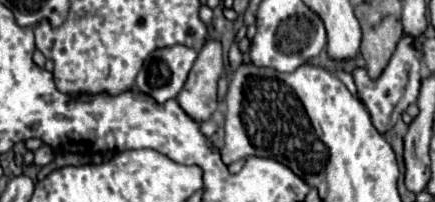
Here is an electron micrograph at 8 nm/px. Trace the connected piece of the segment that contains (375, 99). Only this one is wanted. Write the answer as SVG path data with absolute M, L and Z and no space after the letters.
M403 36L397 44L397 50L393 54L393 58L389 60L387 68L383 70L383 74L377 78L377 80L371 80L367 76L367 70L365 68L357 68L353 72L353 78L355 78L355 84L357 84L357 90L359 90L359 98L365 102L369 114L371 114L371 120L373 120L373 126L385 134L393 122L391 122L391 114L397 106L397 102L403 98L403 92L405 92L405 84L409 80L409 62L419 62L417 60L417 52L413 48L413 40L409 40L409 36Z

